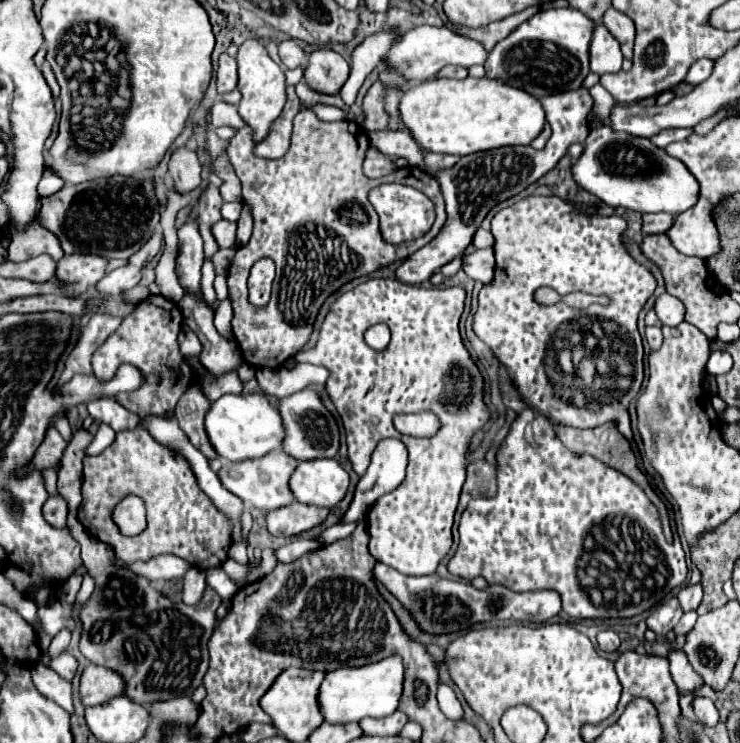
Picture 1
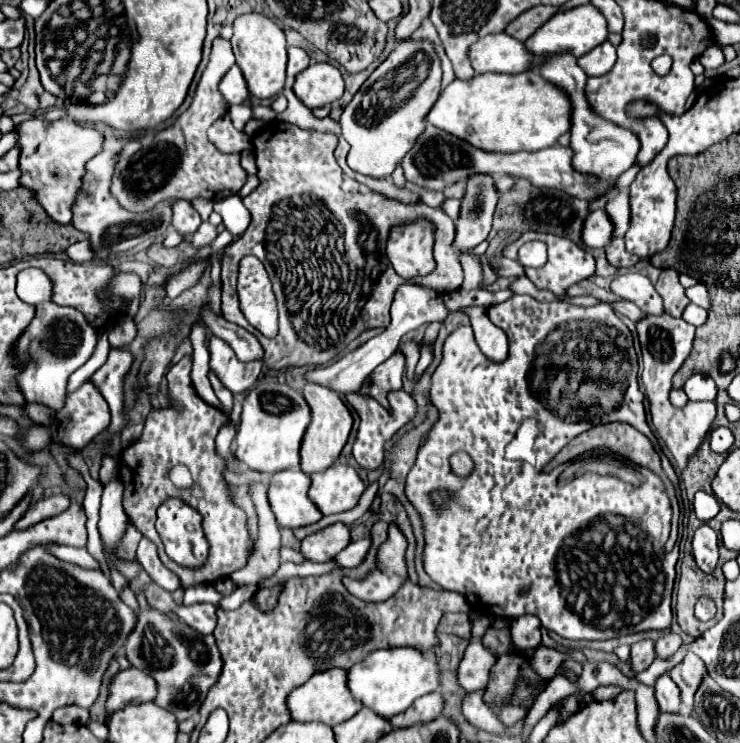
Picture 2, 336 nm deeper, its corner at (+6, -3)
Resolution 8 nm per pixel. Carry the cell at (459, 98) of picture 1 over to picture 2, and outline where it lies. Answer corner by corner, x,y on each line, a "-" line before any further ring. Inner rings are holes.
524,71
518,75
482,73
482,75
474,75
468,81
454,79
440,93
440,99
426,115
426,121
436,129
450,133
452,137
458,137
462,141
468,141
476,149
482,149
488,153
518,153
518,151
534,153
556,145
558,137
570,129
570,103
564,91
548,83
538,71

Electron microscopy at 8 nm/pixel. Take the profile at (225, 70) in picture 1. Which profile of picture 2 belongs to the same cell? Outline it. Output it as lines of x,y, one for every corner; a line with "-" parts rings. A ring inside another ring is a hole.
238,65
230,67
230,71
222,77
222,81
220,81
220,93
222,93
222,97
226,99
228,105
240,105
250,95

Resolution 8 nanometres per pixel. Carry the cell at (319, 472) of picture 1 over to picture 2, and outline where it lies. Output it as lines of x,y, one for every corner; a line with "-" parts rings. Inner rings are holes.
334,463
326,471
314,473
308,497
322,511
322,515
352,509
364,493
364,483
354,467

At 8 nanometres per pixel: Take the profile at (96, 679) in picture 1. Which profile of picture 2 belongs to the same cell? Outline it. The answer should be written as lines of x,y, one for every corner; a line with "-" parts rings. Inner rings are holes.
126,669
118,671
108,681
108,699
106,699
106,711
118,711
120,707
126,707
128,703
146,703
152,701
156,695
156,683
150,675
144,675
140,669

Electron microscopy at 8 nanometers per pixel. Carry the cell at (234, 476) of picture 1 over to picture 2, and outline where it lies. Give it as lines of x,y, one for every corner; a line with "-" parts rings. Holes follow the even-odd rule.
286,469
272,475
268,485
268,501
280,527
302,527
316,523
322,513
308,499
310,477
300,469

